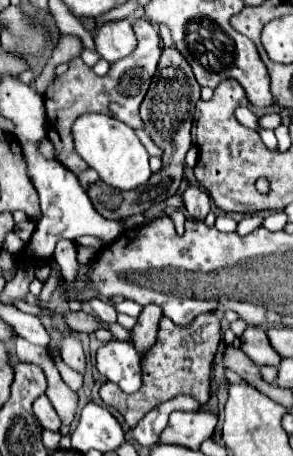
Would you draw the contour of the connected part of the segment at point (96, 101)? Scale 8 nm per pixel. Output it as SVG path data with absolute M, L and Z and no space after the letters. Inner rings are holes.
M144 18L134 20L134 34L138 40L136 50L132 54L128 54L126 58L114 62L106 76L102 76L102 78L96 76L92 72L92 68L82 62L82 58L74 58L74 60L70 60L68 72L58 76L54 80L54 84L44 94L46 120L48 120L48 140L56 148L56 158L64 166L68 166L74 174L80 174L82 170L88 168L88 164L82 158L78 158L78 154L74 152L72 120L76 120L78 116L88 114L88 112L98 112L98 114L108 114L112 118L120 118L120 122L128 124L134 130L144 128L144 124L138 116L138 108L148 92L148 86L150 86L152 76L156 72L162 50L160 50L158 32L148 20L144 20ZM56 134L58 134L58 142L56 142Z

